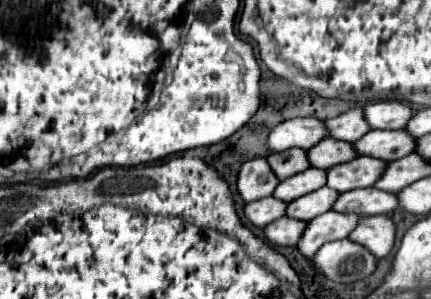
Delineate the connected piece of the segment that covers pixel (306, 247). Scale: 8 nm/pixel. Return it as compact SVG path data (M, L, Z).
M327 211L325 215L319 215L309 221L297 249L305 257L313 257L323 243L349 237L349 233L355 229L355 223L359 223L359 219L361 215L355 215L355 213Z

